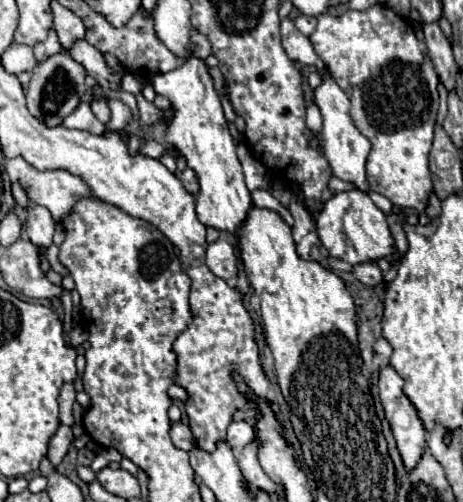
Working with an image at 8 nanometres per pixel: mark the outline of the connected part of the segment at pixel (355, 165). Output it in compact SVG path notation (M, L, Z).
M327 76L321 86L315 90L315 104L319 106L321 114L323 114L323 152L329 160L329 166L333 170L333 176L345 180L345 182L353 182L359 190L367 192L369 184L367 184L367 176L365 176L365 162L367 156L371 152L371 142L369 138L361 136L361 132L357 132L351 116L349 116L349 98L347 94L335 84L335 80L331 76Z

